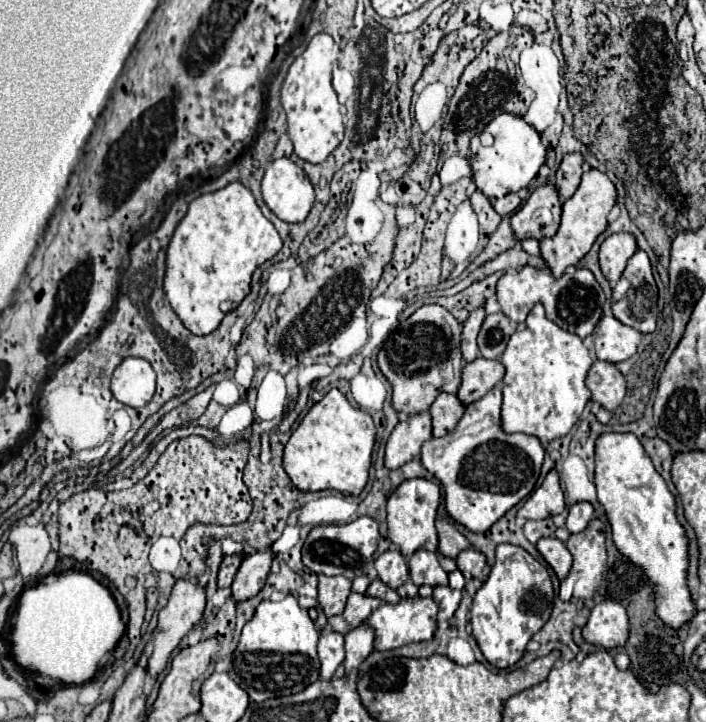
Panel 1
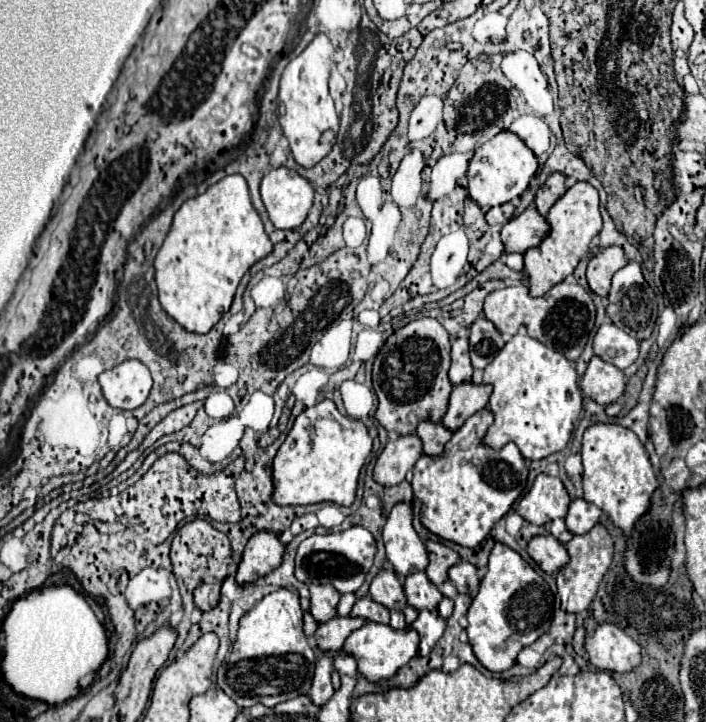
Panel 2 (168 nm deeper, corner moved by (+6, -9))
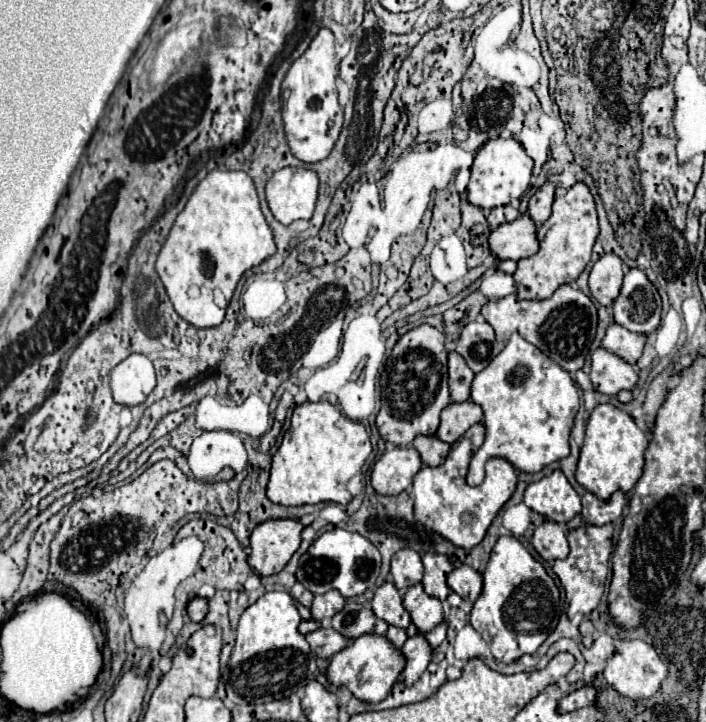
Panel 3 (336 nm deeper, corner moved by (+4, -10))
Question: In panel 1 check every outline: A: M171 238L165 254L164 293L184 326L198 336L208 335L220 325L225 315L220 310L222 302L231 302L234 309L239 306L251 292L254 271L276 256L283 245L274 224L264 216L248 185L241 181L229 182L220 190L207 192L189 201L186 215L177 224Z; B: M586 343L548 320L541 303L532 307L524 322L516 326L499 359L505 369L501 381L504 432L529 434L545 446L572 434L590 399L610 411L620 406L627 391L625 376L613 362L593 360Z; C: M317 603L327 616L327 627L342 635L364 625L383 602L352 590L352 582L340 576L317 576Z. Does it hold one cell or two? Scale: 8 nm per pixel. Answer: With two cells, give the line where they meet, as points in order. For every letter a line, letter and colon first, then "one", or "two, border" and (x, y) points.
A: one
B: two, border (594, 360), (587, 370), (584, 379), (591, 398)
C: two, border (353, 591), (347, 596), (344, 609), (340, 613), (327, 618)

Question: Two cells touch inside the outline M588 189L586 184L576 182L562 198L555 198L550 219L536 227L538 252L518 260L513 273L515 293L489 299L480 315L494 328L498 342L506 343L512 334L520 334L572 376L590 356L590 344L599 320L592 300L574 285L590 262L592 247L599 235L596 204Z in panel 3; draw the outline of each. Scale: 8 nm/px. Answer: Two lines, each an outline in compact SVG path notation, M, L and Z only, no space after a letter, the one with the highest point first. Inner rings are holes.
M576 182L562 198L555 198L550 219L536 227L539 250L528 258L518 260L513 273L515 293L520 300L545 300L559 286L575 284L584 273L599 235L596 204L588 189L586 184Z
M574 284L559 286L545 300L520 300L516 293L505 298L489 299L482 307L480 316L494 328L498 342L506 343L512 334L520 334L572 376L581 370L590 356L590 344L596 336L599 320L592 300Z

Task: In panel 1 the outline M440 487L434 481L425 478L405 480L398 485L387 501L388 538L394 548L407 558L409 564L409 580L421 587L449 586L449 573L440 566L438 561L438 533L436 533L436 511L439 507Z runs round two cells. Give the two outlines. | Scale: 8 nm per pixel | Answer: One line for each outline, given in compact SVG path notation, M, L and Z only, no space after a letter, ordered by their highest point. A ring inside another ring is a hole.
M425 478L405 480L398 485L387 501L387 528L388 538L394 548L399 549L407 559L418 550L437 552L438 533L436 533L436 511L439 507L440 487L434 481Z
M418 550L414 555L407 559L409 564L409 580L421 587L423 585L431 586L449 586L449 573L440 566L437 552L429 550Z

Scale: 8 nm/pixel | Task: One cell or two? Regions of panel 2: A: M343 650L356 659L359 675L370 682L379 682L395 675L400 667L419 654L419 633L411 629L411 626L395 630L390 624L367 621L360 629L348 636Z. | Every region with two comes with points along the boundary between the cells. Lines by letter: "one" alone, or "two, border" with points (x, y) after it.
A: one

